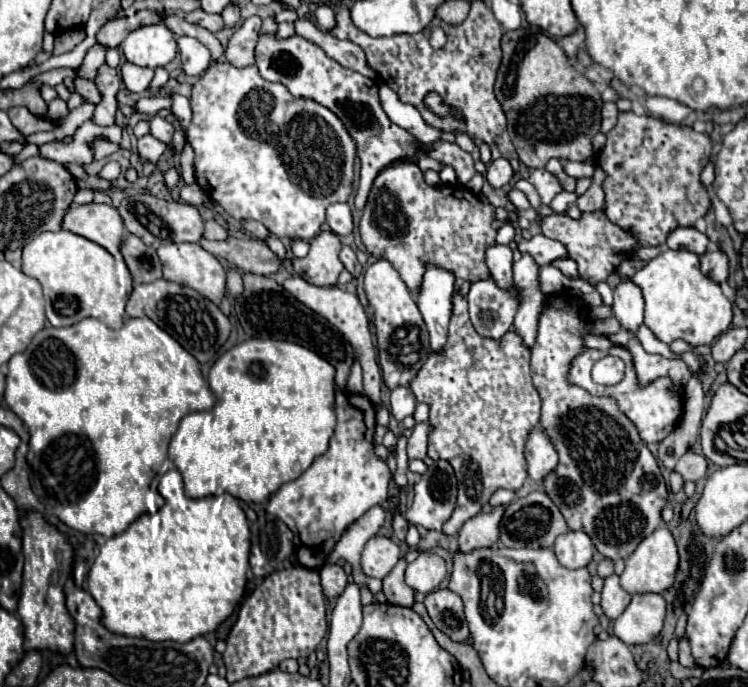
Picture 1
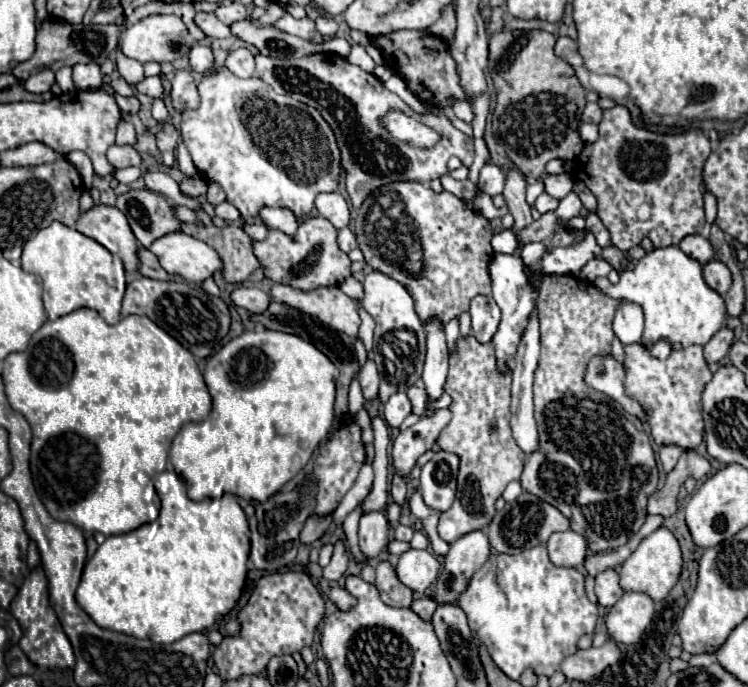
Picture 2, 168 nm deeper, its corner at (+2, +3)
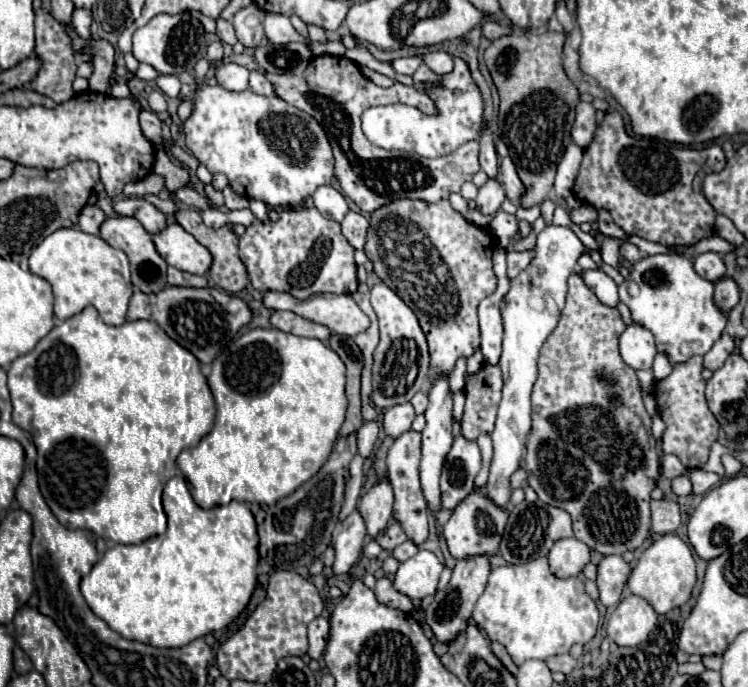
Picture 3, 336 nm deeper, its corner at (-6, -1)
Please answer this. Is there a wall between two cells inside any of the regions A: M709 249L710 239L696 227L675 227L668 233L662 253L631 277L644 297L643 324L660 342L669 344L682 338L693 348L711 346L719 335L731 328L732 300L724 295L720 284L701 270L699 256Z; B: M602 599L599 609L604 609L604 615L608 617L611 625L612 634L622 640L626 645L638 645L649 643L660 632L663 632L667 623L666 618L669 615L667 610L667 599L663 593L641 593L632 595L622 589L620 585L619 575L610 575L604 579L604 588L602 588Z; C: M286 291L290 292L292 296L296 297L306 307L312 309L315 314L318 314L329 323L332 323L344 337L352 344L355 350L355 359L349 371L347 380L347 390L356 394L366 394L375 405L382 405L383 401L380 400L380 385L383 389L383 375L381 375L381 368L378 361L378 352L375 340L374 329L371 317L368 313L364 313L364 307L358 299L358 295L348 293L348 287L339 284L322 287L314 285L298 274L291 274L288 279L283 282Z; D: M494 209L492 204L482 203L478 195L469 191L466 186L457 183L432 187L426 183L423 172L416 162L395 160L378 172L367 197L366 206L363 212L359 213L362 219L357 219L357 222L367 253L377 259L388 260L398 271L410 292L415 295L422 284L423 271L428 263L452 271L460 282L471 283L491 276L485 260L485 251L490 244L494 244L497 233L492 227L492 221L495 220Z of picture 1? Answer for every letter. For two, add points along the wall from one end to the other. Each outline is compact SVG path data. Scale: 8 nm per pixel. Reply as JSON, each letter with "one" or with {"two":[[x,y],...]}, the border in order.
{"A":{"two":[[665,247],[674,249],[686,248],[698,256]]},"B":{"two":[[632,595],[629,603],[611,622]]},"C":{"two":[[356,356],[362,373],[363,393]]},"D":"one"}

